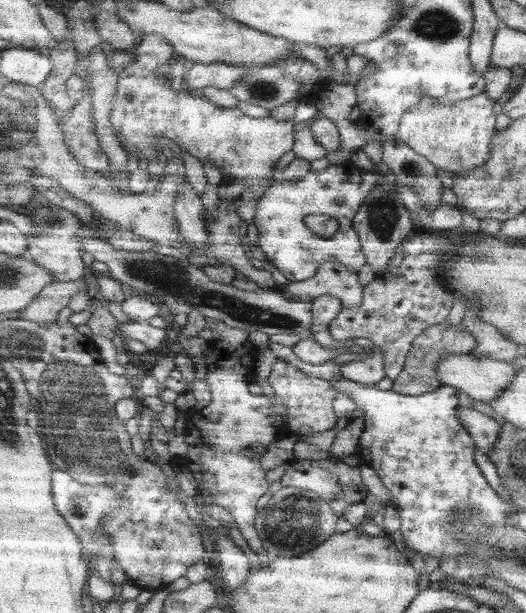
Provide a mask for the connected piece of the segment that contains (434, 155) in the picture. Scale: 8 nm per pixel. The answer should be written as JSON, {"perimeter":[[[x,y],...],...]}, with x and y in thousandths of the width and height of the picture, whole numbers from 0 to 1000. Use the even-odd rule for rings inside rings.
{"perimeter":[[[920,150],[856,171],[827,168],[806,155],[791,175],[764,186],[753,222],[831,276],[886,285],[932,258],[933,227],[945,214],[939,170]]]}

